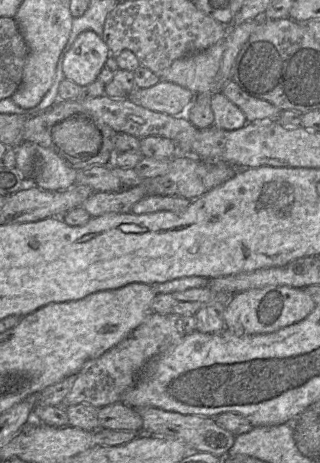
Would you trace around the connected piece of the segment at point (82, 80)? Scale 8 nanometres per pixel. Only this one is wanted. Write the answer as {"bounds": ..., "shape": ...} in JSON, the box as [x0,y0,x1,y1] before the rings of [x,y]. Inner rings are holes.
{"bounds":[63,31,111,87],"shape":[[[84,31],[75,39],[63,61],[63,74],[84,87],[95,80],[111,55],[108,46],[93,31]]]}

